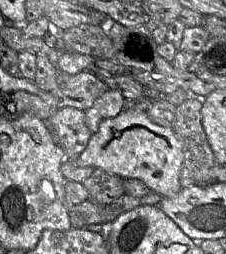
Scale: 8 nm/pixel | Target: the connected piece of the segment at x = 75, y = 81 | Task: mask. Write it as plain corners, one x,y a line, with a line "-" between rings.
91,71
72,75
58,72
55,90
50,92
58,108
72,107
86,111
107,89
108,86

